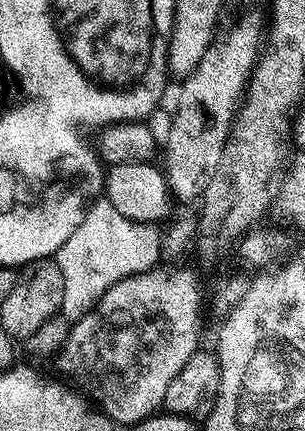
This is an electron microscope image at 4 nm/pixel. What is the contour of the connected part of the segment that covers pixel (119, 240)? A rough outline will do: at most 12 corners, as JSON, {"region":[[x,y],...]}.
{"region":[[93,202],[56,250],[61,316],[155,268],[153,224]]}

